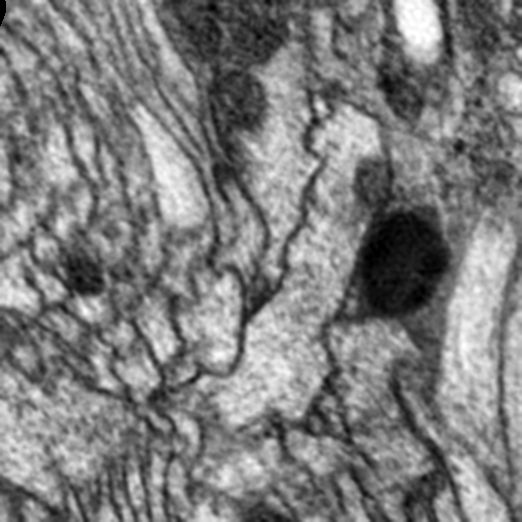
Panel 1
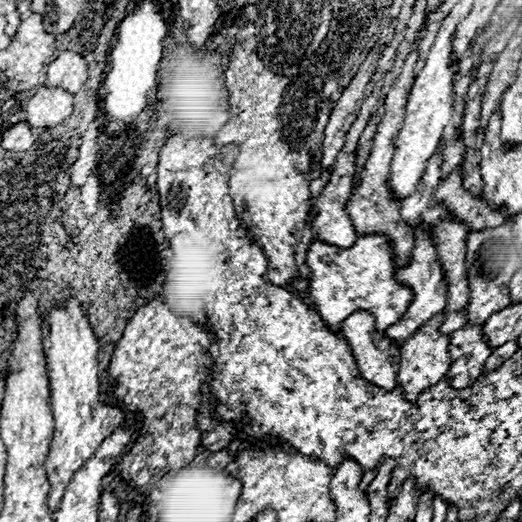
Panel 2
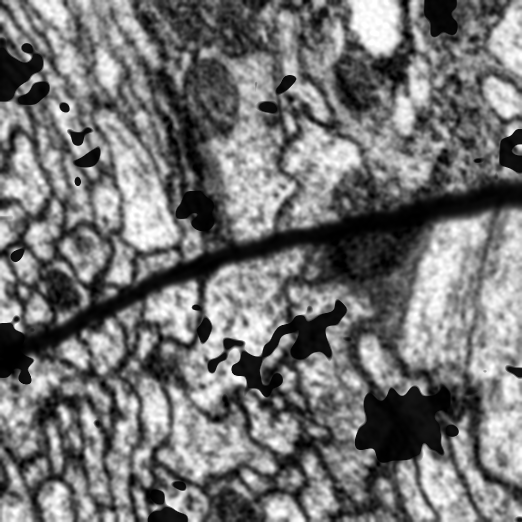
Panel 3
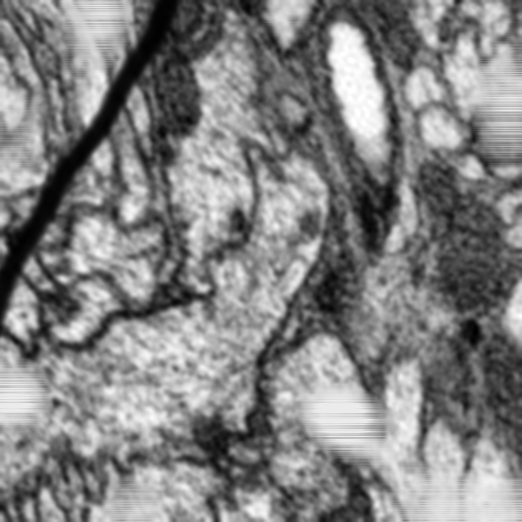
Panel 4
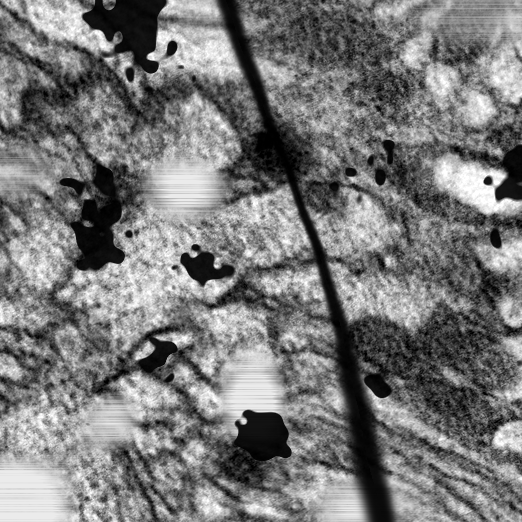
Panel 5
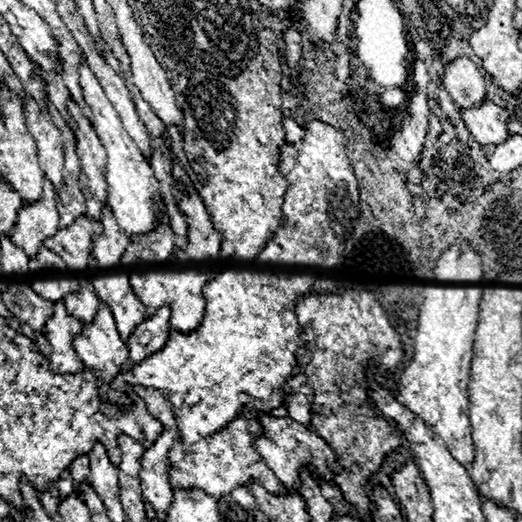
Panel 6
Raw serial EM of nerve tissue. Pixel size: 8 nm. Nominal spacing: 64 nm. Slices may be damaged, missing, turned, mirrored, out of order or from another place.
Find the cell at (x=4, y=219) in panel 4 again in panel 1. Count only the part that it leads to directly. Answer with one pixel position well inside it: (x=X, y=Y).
(x=47, y=249)

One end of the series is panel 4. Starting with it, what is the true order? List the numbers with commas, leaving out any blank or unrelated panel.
4, 2, 5, 6, 1, 3

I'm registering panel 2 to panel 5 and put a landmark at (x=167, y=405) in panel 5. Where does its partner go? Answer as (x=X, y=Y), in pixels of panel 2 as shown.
(x=429, y=345)

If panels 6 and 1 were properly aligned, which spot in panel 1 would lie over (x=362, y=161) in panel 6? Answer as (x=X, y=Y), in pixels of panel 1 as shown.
(x=396, y=147)

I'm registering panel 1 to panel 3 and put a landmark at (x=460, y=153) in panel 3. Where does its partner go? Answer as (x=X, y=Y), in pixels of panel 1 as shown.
(x=473, y=143)

